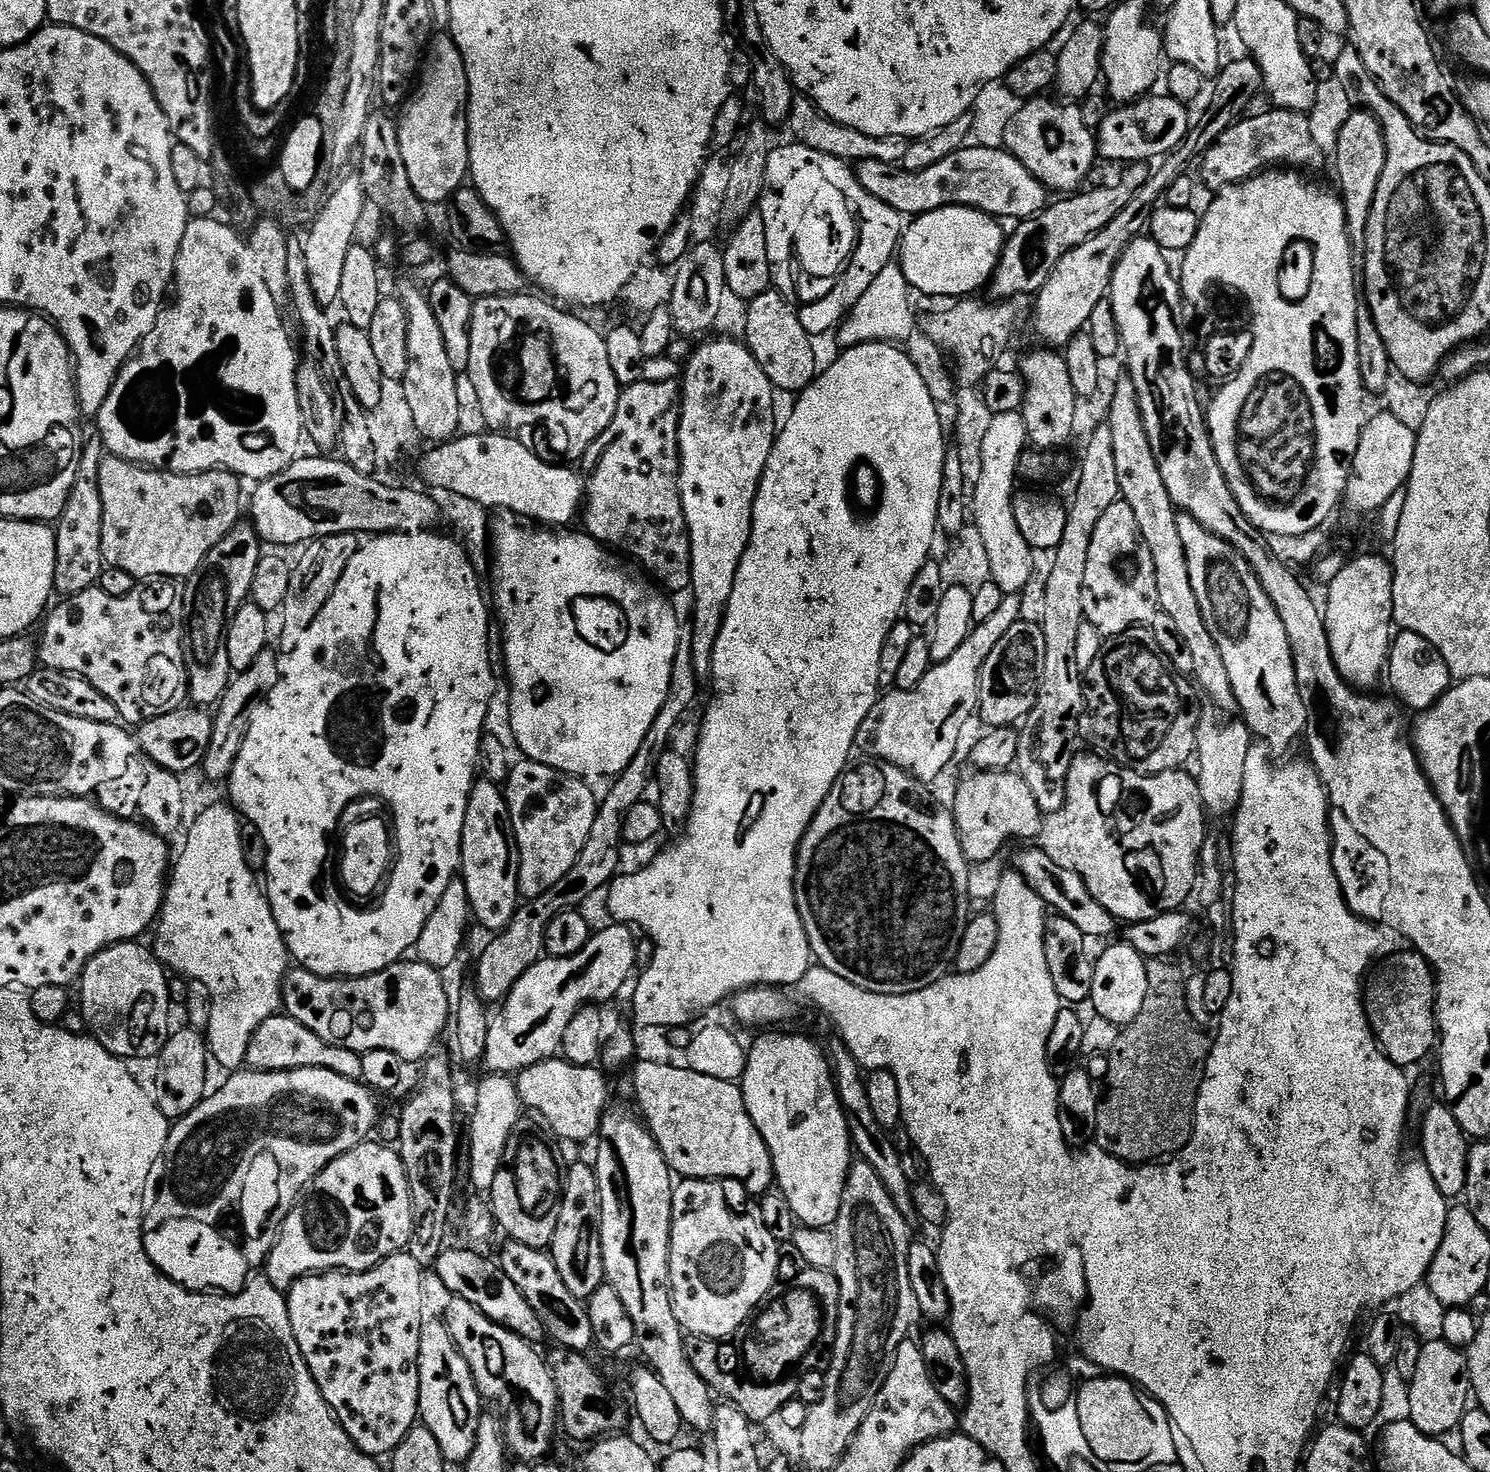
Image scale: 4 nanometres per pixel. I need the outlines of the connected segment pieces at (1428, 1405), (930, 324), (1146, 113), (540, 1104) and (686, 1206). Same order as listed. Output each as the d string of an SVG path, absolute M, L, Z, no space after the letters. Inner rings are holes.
M1444 1339L1429 1340L1421 1343L1421 1353L1418 1354L1418 1366L1408 1388L1407 1419L1422 1434L1437 1438L1447 1437L1447 1432L1455 1433L1460 1427L1460 1419L1469 1411L1468 1396L1470 1400L1470 1381L1468 1379L1468 1358L1461 1349L1447 1344Z
M961 299L953 303L956 304L953 308L948 308L945 312L936 312L918 324L919 331L925 338L934 342L948 356L952 355L952 360L956 363L954 380L961 389L962 387L977 389L983 384L984 379L997 363L996 355L1007 346L1008 339L1012 336L1013 305L1011 303L978 304L975 300Z
M1149 94L1139 100L1125 103L1123 106L1116 106L1116 109L1101 122L1100 129L1095 129L1094 132L1096 151L1101 157L1105 156L1108 160L1117 160L1120 166L1127 166L1141 162L1159 161L1175 148L1179 147L1190 127L1190 119L1188 120L1189 109L1185 105L1178 103L1170 95L1156 95Z
M563 1058L538 1062L515 1077L516 1093L525 1109L537 1112L548 1128L564 1140L588 1140L599 1133L600 1119L609 1107L608 1080L599 1067L579 1068Z
M684 1178L672 1189L672 1229L668 1247L672 1313L689 1337L701 1336L704 1342L723 1342L735 1337L749 1316L760 1307L766 1293L776 1285L776 1274L782 1259L782 1253L776 1249L777 1237L755 1215L739 1216L732 1209L724 1188L725 1185L719 1180Z

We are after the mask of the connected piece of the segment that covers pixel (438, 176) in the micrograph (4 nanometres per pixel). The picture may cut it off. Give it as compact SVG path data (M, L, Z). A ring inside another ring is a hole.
M433 35L427 56L420 85L417 86L412 101L405 106L400 124L398 120L396 146L399 163L400 160L404 163L403 175L406 177L407 187L425 205L435 206L451 201L469 175L466 119L468 75L462 54L451 35Z

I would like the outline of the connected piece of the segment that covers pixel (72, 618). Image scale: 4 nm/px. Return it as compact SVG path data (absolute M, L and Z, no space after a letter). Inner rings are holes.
M164 582L161 584L164 584L161 588L152 588L156 586L141 587L139 590L131 592L129 596L111 596L106 594L100 586L93 586L84 592L69 595L67 598L61 599L62 602L56 609L53 607L47 613L46 619L43 621L43 624L45 623L44 637L38 640L38 660L43 667L53 668L59 672L69 672L72 676L81 676L90 686L94 686L94 690L101 692L111 702L115 715L120 715L121 718L119 717L119 719L128 726L131 726L130 724L139 726L150 719L158 718L160 715L166 715L167 712L180 708L185 703L184 695L189 695L190 692L190 673L186 667L186 652L182 647L181 633L178 631L178 617L182 612L182 600L178 595L177 589L175 592L168 585L171 583Z

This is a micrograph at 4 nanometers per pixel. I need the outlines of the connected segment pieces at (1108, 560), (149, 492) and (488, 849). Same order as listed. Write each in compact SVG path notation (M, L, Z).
M1122 498L1112 504L1110 510L1098 518L1098 526L1094 526L1094 538L1090 538L1090 550L1086 558L1084 614L1087 623L1092 623L1104 636L1123 637L1128 634L1123 632L1139 624L1147 625L1152 613L1157 611L1156 582L1147 567L1140 568L1142 544L1138 539L1139 534L1134 510L1130 510Z
M109 455L102 460L100 469L97 470L97 486L104 511L101 518L103 563L126 570L126 574L140 582L155 581L152 580L155 576L187 578L194 575L200 570L200 565L210 554L210 550L214 550L214 546L218 546L218 542L226 538L231 528L241 523L240 484L242 485L241 477L223 470L184 476L180 472L157 470Z
M477 781L468 798L467 812L464 818L462 838L460 839L460 878L467 890L468 905L473 919L489 933L495 934L512 920L520 904L519 884L512 863L512 846L504 825L507 817L507 804L504 803L503 793L494 790L490 783Z

